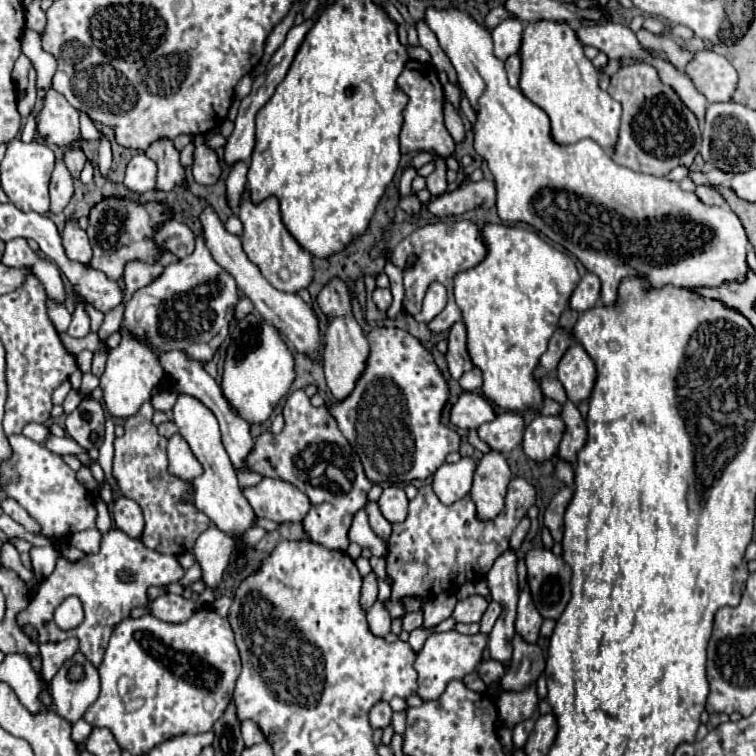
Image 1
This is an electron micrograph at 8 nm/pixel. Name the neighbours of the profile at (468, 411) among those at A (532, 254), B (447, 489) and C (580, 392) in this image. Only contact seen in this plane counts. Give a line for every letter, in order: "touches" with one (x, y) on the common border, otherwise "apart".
A: touches (486, 398)
B: apart
C: apart

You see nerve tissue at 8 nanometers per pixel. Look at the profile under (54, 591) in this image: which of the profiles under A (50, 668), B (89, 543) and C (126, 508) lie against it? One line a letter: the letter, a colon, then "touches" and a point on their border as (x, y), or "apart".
A: touches (63, 639)
B: touches (98, 548)
C: touches (126, 533)

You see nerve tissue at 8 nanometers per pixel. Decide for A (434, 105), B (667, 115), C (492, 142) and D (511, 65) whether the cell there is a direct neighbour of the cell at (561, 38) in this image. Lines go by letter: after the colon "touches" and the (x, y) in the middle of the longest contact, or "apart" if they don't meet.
A: apart
B: touches (620, 117)
C: touches (550, 126)
D: touches (520, 70)

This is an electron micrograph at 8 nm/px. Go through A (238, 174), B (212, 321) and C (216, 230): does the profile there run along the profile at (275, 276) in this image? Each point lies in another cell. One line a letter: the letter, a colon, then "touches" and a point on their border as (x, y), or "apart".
A: touches (240, 198)
B: apart
C: touches (261, 272)

